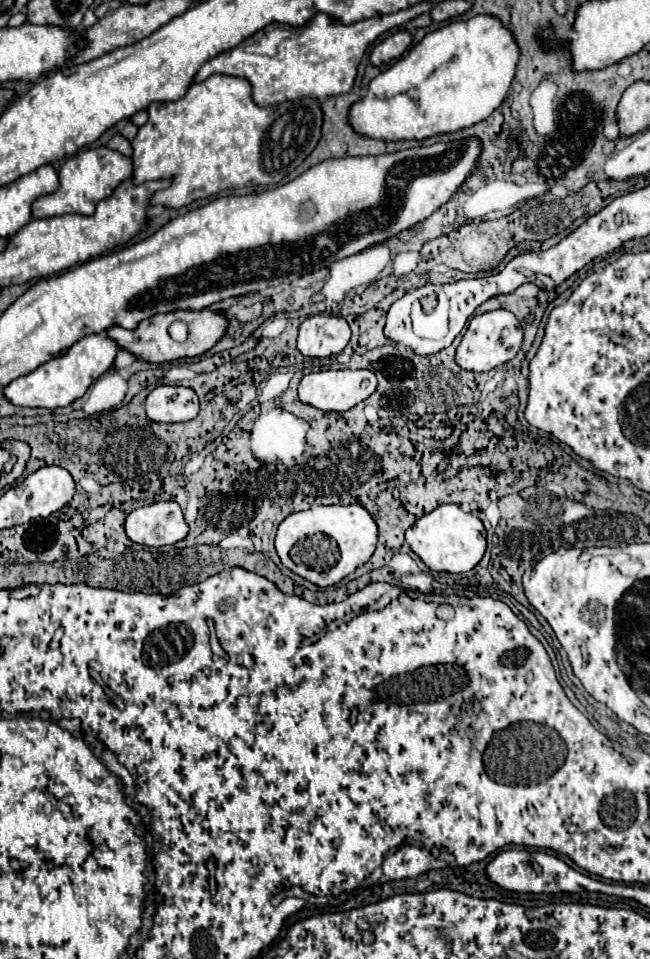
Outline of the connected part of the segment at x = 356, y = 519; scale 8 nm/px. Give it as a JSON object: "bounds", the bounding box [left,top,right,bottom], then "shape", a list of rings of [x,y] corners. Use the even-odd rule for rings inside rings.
{"bounds":[276,505,378,587],"shape":[[[314,505],[306,511],[288,515],[276,533],[276,553],[284,567],[312,581],[318,587],[328,587],[354,573],[364,565],[378,539],[378,527],[372,515],[360,505]]]}

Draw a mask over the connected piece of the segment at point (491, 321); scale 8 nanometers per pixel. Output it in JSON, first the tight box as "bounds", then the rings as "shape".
{"bounds":[456,309,522,371],"shape":[[[494,309],[482,315],[474,315],[470,319],[468,329],[462,335],[462,341],[456,347],[456,363],[466,371],[490,371],[514,359],[520,345],[522,345],[522,327],[518,317],[506,309]]]}

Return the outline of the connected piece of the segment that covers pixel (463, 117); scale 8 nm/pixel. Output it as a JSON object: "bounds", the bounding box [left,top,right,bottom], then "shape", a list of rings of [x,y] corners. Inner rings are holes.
{"bounds":[352,15,520,141],"shape":[[[474,15],[468,21],[452,21],[450,25],[428,33],[388,71],[380,73],[370,81],[368,95],[360,101],[360,105],[352,105],[352,125],[356,125],[360,133],[368,133],[368,137],[388,137],[388,141],[398,139],[420,141],[426,137],[452,133],[470,127],[474,123],[480,123],[502,105],[514,79],[518,57],[520,47],[516,39],[498,17]]]}

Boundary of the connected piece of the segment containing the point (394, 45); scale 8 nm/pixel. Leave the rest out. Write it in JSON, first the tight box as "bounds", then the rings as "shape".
{"bounds":[370,31,412,67],"shape":[[[398,31],[398,33],[388,35],[382,43],[378,43],[372,49],[372,53],[370,53],[372,65],[380,67],[384,63],[390,63],[390,61],[402,57],[410,49],[410,43],[412,43],[412,37],[408,31]]]}

